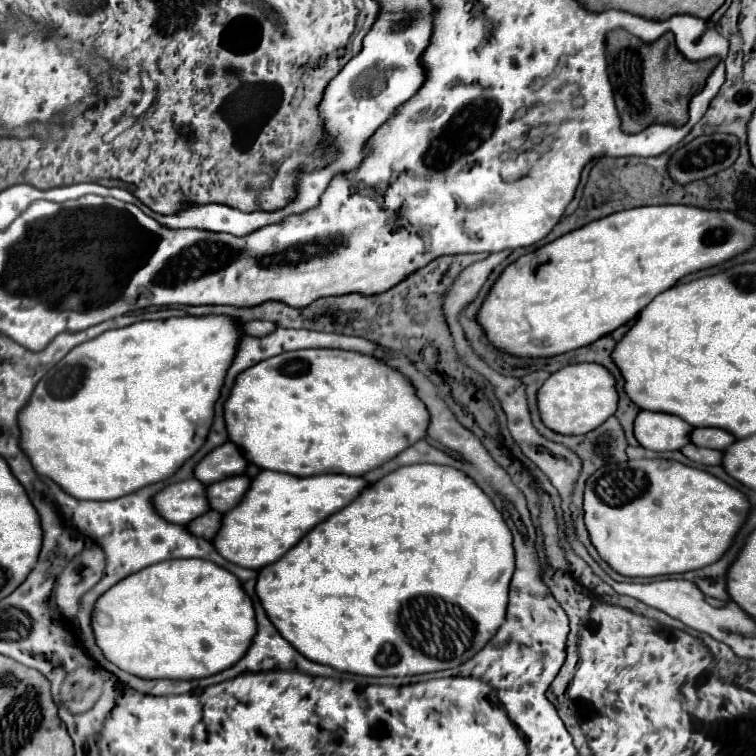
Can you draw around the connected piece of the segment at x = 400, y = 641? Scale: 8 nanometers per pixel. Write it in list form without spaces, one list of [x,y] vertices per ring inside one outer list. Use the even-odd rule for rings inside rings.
[[[416,464],[416,466],[404,466],[398,468],[398,472],[392,472],[392,476],[384,476],[374,484],[368,484],[364,488],[364,492],[360,492],[360,496],[356,496],[356,500],[352,500],[352,504],[348,504],[348,508],[342,508],[340,512],[332,514],[328,520],[316,524],[316,528],[312,528],[306,536],[302,536],[302,540],[292,548],[292,552],[286,552],[278,562],[264,566],[258,572],[258,580],[256,580],[256,594],[266,610],[266,616],[270,618],[270,622],[276,626],[276,630],[282,634],[282,638],[286,642],[290,642],[302,656],[306,656],[312,662],[324,664],[324,666],[332,666],[336,670],[342,672],[350,672],[350,674],[362,674],[362,676],[412,676],[412,674],[426,674],[426,672],[436,672],[436,670],[448,670],[448,668],[456,668],[460,664],[464,664],[466,660],[470,660],[476,652],[480,652],[480,648],[484,648],[484,644],[488,642],[488,636],[492,636],[492,632],[496,632],[496,628],[500,628],[500,624],[504,622],[504,612],[508,606],[508,584],[514,572],[514,548],[512,548],[512,532],[508,532],[508,526],[504,524],[504,518],[500,516],[500,512],[494,508],[492,500],[488,500],[488,496],[484,496],[484,492],[472,484],[472,480],[468,480],[468,476],[464,476],[460,470],[456,468],[448,468],[448,466],[436,466],[436,464]]]

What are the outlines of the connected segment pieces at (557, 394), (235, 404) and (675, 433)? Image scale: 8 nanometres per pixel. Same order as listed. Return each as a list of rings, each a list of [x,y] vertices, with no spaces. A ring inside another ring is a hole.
[[[572,364],[554,372],[538,390],[538,414],[546,428],[566,436],[586,434],[616,412],[618,394],[612,374],[600,364]]]
[[[314,348],[282,352],[240,372],[224,402],[224,424],[228,440],[258,468],[292,476],[314,476],[320,472],[362,476],[396,456],[396,452],[408,448],[408,444],[420,440],[420,436],[424,436],[424,424],[428,424],[428,412],[424,412],[424,404],[412,396],[408,380],[396,376],[396,372],[374,356]]]
[[[640,412],[634,420],[634,436],[642,448],[664,452],[664,450],[680,450],[688,442],[688,432],[692,432],[690,424],[668,414],[658,412]]]

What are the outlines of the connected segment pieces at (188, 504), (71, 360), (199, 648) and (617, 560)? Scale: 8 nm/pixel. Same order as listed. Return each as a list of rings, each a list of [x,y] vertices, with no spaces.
[[[194,478],[168,484],[152,498],[152,504],[154,510],[168,522],[182,526],[202,516],[204,510],[210,510],[204,496],[204,484]]]
[[[182,316],[182,318],[168,318],[168,320],[136,322],[126,328],[108,330],[96,336],[94,340],[76,346],[74,350],[68,352],[64,360],[60,360],[54,366],[54,370],[46,378],[42,378],[36,384],[28,404],[20,410],[20,448],[28,456],[36,474],[54,480],[60,488],[64,488],[66,494],[84,500],[114,500],[142,486],[170,478],[184,464],[184,460],[188,460],[206,440],[212,414],[214,414],[214,404],[220,396],[226,370],[232,364],[234,358],[232,352],[236,352],[236,336],[242,336],[242,332],[238,328],[238,322],[228,316]]]
[[[190,558],[152,564],[144,568],[144,572],[134,572],[114,584],[94,604],[92,630],[102,654],[132,676],[146,680],[194,680],[212,676],[236,664],[248,650],[252,632],[256,632],[256,618],[252,600],[246,596],[234,574],[214,562]]]
[[[628,460],[600,466],[584,486],[584,524],[590,542],[612,570],[628,578],[682,574],[716,562],[732,544],[750,510],[746,496],[716,476],[672,460]]]

